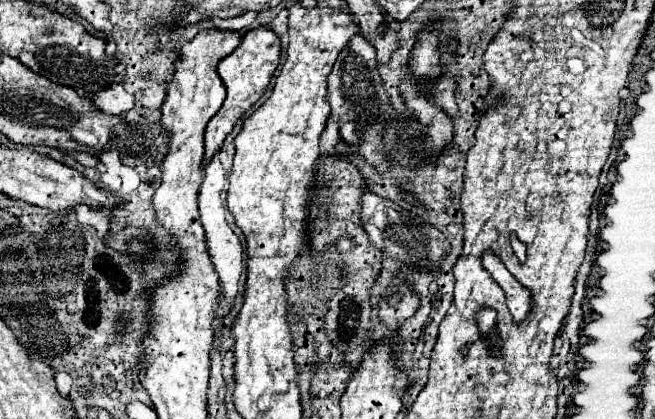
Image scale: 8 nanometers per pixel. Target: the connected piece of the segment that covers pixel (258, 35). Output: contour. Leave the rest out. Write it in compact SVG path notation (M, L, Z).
M261 25L257 29L251 29L245 33L245 37L241 39L239 47L227 55L225 59L221 59L221 63L217 65L217 73L227 89L227 99L223 103L223 107L219 109L219 113L209 121L207 129L205 129L205 145L207 145L207 153L203 159L203 165L207 165L211 161L211 157L215 155L215 151L219 151L219 147L223 145L225 137L231 133L231 129L235 127L237 119L249 111L265 93L277 65L281 59L281 41L279 37L273 33L271 27Z

